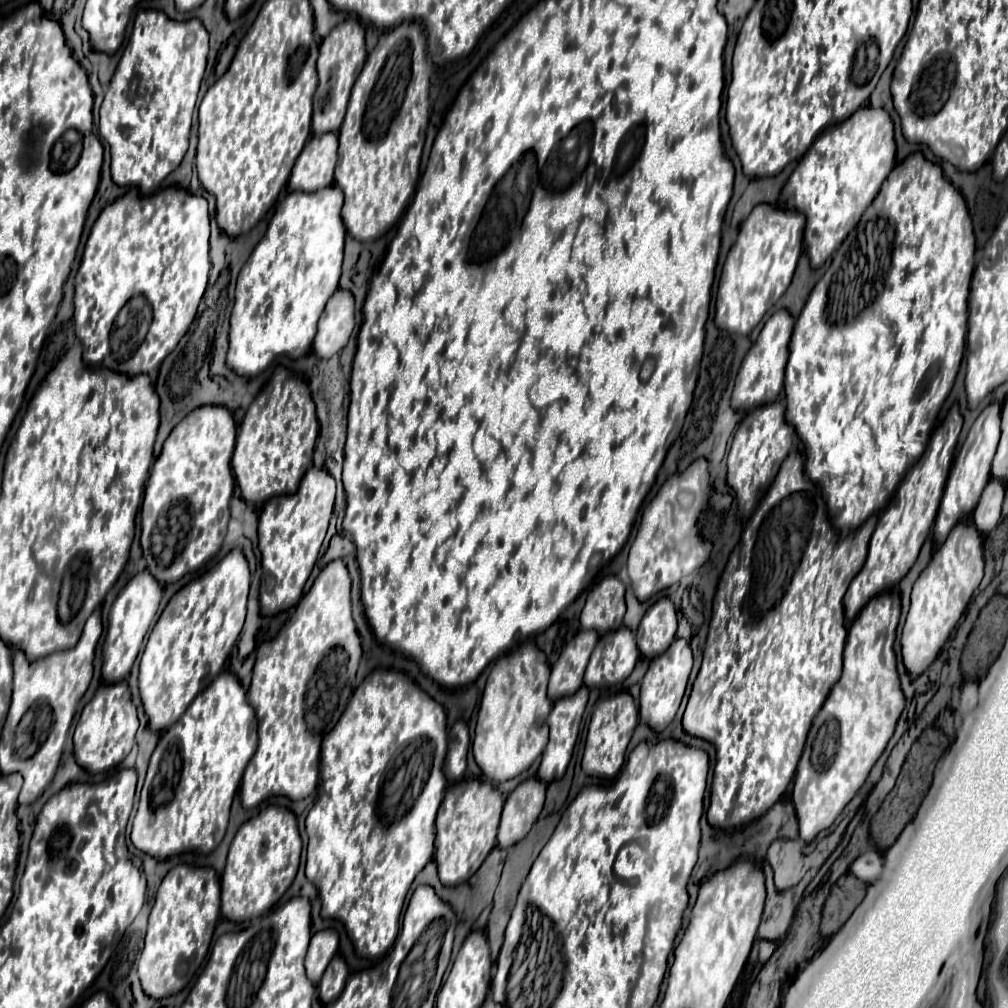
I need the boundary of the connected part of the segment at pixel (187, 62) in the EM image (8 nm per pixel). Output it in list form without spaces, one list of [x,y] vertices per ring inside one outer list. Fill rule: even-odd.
[[[157,10],[139,12],[133,24],[129,44],[123,50],[121,62],[109,84],[105,100],[101,104],[99,132],[111,146],[111,178],[117,186],[135,186],[141,196],[151,196],[159,190],[159,184],[181,164],[189,148],[191,118],[197,104],[199,86],[205,74],[209,50],[209,34],[205,26],[193,18],[189,22],[173,22],[167,14]],[[139,78],[137,96],[129,98],[129,82]]]

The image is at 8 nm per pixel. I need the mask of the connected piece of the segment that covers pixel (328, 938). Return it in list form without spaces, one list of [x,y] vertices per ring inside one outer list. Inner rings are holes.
[[[321,930],[311,938],[307,958],[305,958],[305,968],[309,980],[317,986],[325,968],[329,966],[331,958],[337,954],[337,932],[335,930]]]

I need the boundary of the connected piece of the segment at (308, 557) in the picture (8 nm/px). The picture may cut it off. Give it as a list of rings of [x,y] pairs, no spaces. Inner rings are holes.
[[[309,468],[299,490],[291,496],[271,498],[259,516],[259,550],[261,550],[261,614],[275,616],[283,610],[295,608],[303,596],[303,586],[313,572],[325,540],[329,520],[335,504],[335,480],[319,468]]]

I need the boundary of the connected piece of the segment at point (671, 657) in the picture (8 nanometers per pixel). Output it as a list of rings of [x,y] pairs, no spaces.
[[[677,638],[665,654],[651,660],[651,666],[641,682],[641,698],[639,698],[639,718],[651,730],[663,732],[671,724],[671,720],[675,718],[679,704],[681,704],[681,698],[685,694],[691,666],[693,666],[693,654],[691,654],[689,642],[681,640],[681,638]]]

